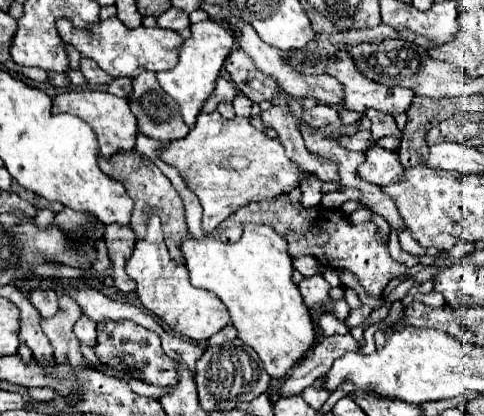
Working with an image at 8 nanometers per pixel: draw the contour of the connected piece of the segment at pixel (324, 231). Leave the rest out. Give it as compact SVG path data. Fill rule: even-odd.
M299 187L292 189L282 197L272 199L270 203L276 203L270 207L242 207L238 213L230 215L224 223L218 225L218 229L214 231L216 239L224 241L224 243L236 243L236 239L240 239L242 235L242 225L244 223L262 223L262 225L270 225L274 227L274 231L278 235L282 235L288 241L288 253L292 259L302 257L302 255L312 255L320 265L330 267L330 269L348 269L350 273L354 273L354 277L358 279L358 283L364 287L364 291L370 297L380 297L384 287L400 275L408 273L408 267L396 263L390 255L388 255L388 245L380 243L376 239L376 225L374 223L360 223L354 225L350 223L350 219L342 213L342 211L334 211L334 209L326 209L322 205L318 207L300 207L301 191Z

